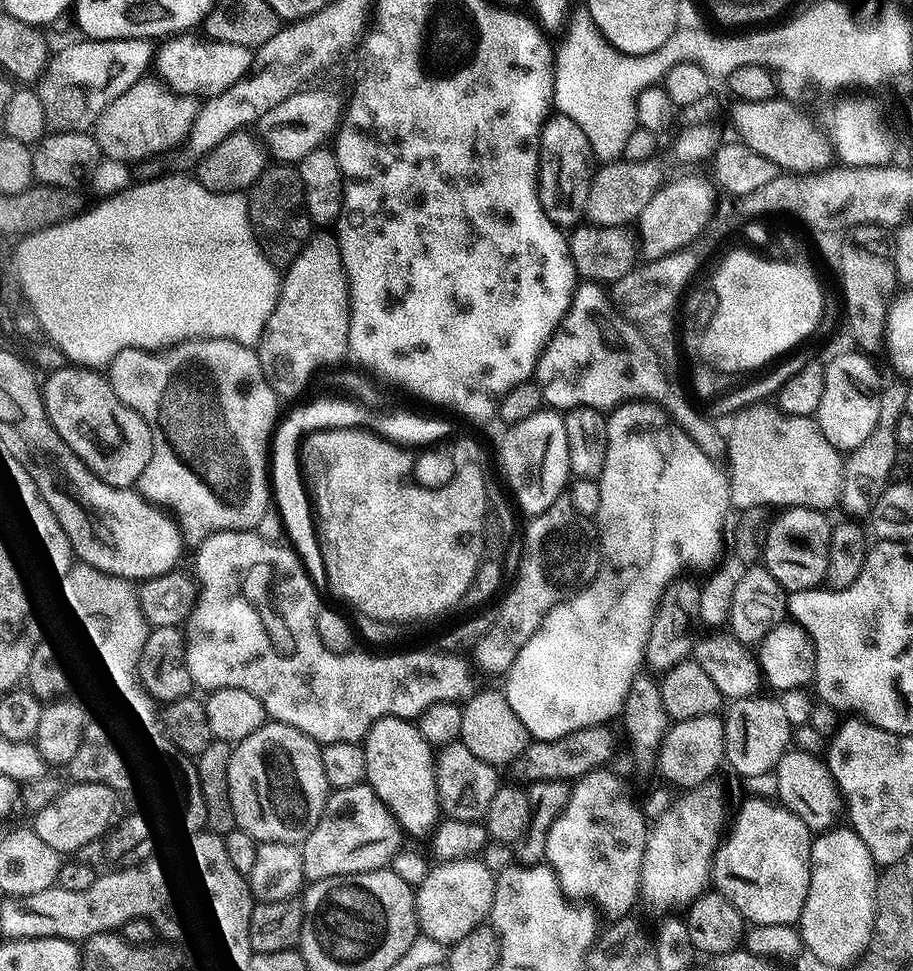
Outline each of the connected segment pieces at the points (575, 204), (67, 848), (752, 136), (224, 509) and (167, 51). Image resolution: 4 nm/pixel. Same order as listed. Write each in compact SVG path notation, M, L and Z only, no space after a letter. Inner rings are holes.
M549 115L540 131L540 169L536 193L542 202L542 210L556 223L557 228L571 230L585 219L584 207L593 175L594 157L590 138L582 134L582 126L578 126L574 118Z
M79 782L65 787L53 801L35 813L31 831L45 847L61 854L79 853L88 843L99 841L108 832L112 820L113 789L107 784L82 784Z
M788 98L766 102L733 103L732 124L736 127L739 143L770 158L777 169L785 173L813 172L821 166L831 165L834 160L833 141L824 137L824 132L804 112L795 108Z
M226 338L185 340L163 350L127 348L107 365L106 377L126 407L138 410L144 402L145 413L156 411L154 424L162 439L152 453L150 466L142 470L138 491L149 504L171 513L185 541L199 546L216 532L255 529L274 496L270 487L270 445L282 416L281 401L262 370L257 349Z
M177 34L171 38L165 39L164 44L155 49L154 68L157 68L159 79L163 80L173 92L182 92L185 94L197 94L201 92L201 97L216 96L222 90L234 86L243 76L249 75L253 67L253 49L246 45L235 45L234 42L220 41L205 38L203 35L192 36L196 34Z

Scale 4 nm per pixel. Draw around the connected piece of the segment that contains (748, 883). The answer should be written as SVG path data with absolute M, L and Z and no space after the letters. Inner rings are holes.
M748 800L740 808L732 824L732 837L726 839L715 851L714 884L726 899L740 911L749 925L795 925L802 914L810 889L811 850L814 836L798 818L779 803L767 804L764 800Z

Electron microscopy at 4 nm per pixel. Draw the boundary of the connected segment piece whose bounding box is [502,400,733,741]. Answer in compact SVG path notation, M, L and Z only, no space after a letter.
M629 400L628 403L611 409L607 421L606 462L602 466L602 474L598 477L602 502L598 502L598 514L594 518L602 553L600 572L589 584L583 585L575 594L569 595L551 608L546 614L542 626L538 626L538 630L530 638L530 642L526 642L526 646L522 646L522 650L518 650L518 658L514 658L514 666L507 672L506 679L503 681L505 684L502 685L504 696L507 697L514 712L518 714L518 718L522 718L529 737L533 741L557 740L566 734L589 728L595 724L607 725L611 716L619 717L621 715L624 699L630 690L630 682L634 682L644 664L644 651L650 634L650 626L656 613L656 607L660 604L660 599L664 597L664 592L667 591L669 584L683 573L680 572L683 568L711 569L721 559L722 553L720 554L720 551L724 548L724 523L728 520L728 508L733 507L729 473L723 467L720 469L687 436L689 433L678 427L672 417L659 404L647 400Z

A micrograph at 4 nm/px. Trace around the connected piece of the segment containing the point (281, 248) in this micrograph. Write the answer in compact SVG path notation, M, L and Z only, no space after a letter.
M284 162L273 163L252 185L247 193L246 199L249 203L248 217L252 220L252 226L256 234L256 239L260 242L260 249L264 255L277 266L287 266L292 263L292 259L304 249L314 232L312 219L308 217L308 208L304 205L304 187L300 181L300 173L295 167Z

